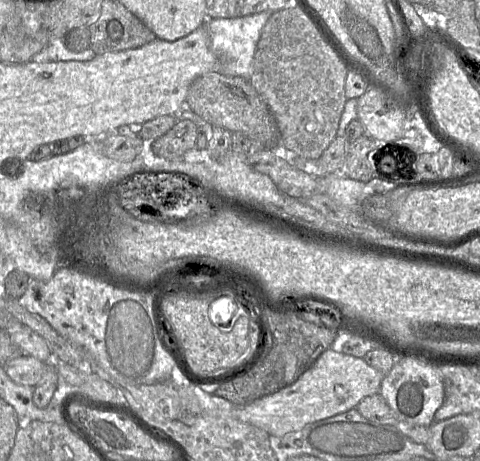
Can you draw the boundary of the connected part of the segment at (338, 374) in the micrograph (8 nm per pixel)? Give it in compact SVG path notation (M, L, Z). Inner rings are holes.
M329 348L308 370L299 375L295 383L248 405L234 405L233 417L263 429L269 435L283 436L309 423L356 408L363 398L380 393L383 378L384 375L363 358Z

